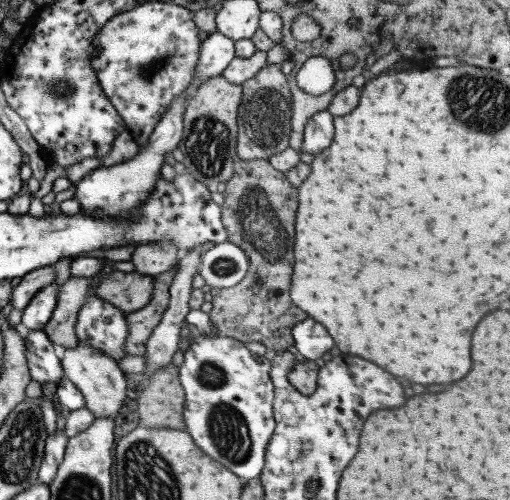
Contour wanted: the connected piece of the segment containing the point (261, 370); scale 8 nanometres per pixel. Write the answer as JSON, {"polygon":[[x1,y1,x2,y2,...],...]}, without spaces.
{"polygon":[[194,334,189,349,184,351,184,361,178,369,185,392,183,412,185,430,195,445,216,462,227,467,244,482,260,477,265,465,267,444,274,432,274,385,270,378,272,363,265,356,251,353,244,344,231,337,201,336]]}

